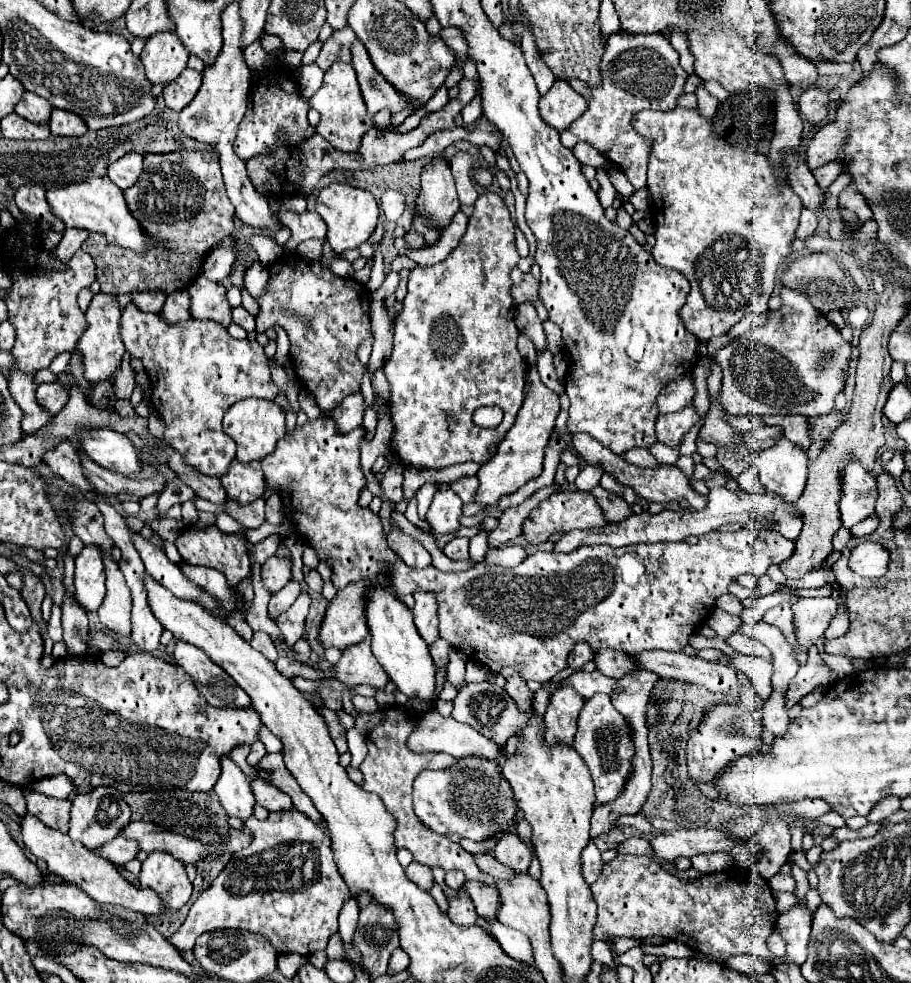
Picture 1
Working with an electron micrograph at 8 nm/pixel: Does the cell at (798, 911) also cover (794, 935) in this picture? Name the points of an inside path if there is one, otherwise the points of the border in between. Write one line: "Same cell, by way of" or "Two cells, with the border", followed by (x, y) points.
Same cell, by way of (795, 923)

